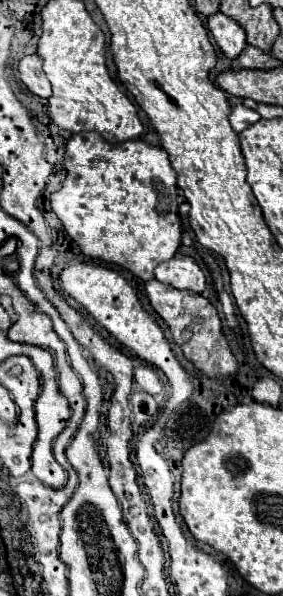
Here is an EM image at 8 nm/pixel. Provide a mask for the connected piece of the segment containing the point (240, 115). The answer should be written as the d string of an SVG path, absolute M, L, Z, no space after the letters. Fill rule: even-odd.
M236 105L230 113L230 123L232 123L236 133L244 131L246 127L250 127L256 121L260 121L260 115L254 109L248 109L246 105Z

